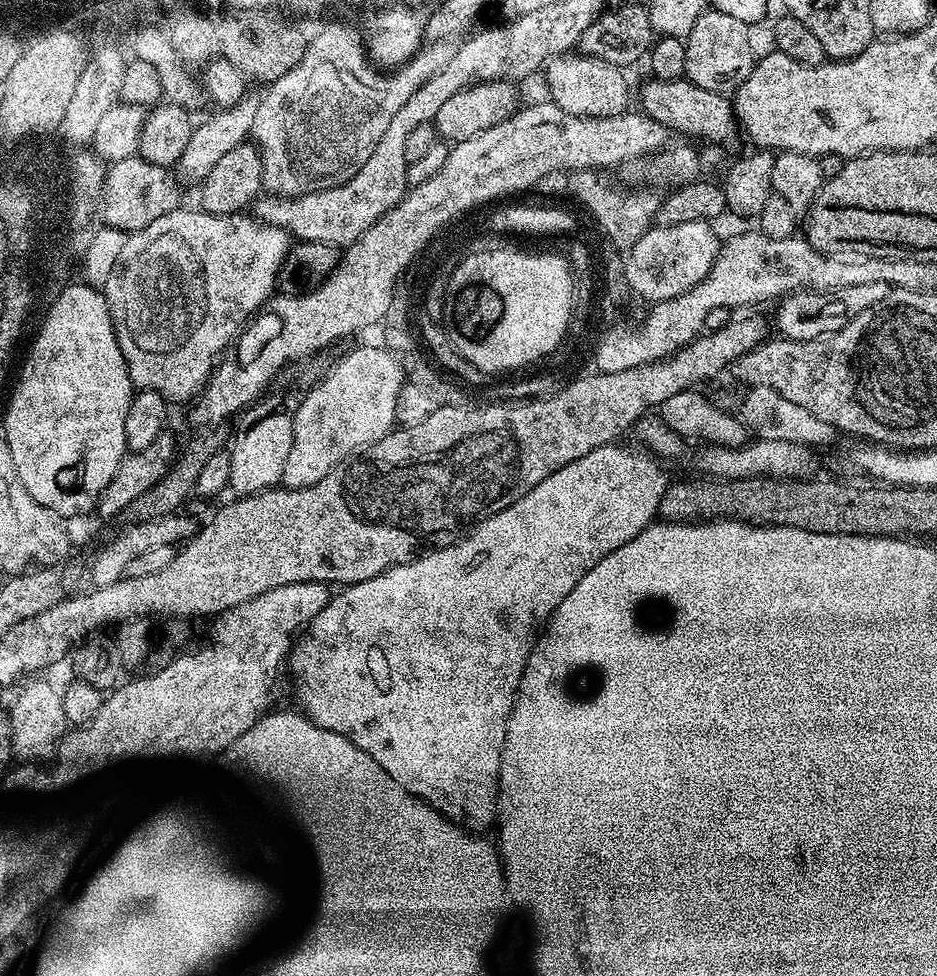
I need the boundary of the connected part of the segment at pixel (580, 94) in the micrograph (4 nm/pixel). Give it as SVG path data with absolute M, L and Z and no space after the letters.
M583 54L555 56L546 65L548 92L551 103L558 105L566 114L579 116L613 116L625 111L628 104L628 80L625 69L610 62Z

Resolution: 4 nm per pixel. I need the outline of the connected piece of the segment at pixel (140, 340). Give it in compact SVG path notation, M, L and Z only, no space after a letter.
M181 206L175 212L162 214L162 218L154 218L154 222L150 222L150 226L131 233L122 248L122 254L118 256L117 264L110 271L110 276L102 287L106 302L110 306L110 318L116 331L122 356L126 358L126 370L130 370L133 389L152 388L158 394L162 394L164 399L169 402L188 399L191 401L193 398L199 397L200 393L204 391L205 384L208 383L225 353L233 347L234 341L239 337L246 321L253 314L259 313L269 303L273 293L277 291L280 267L290 247L290 233L284 228L261 224L259 220L248 214L215 216L209 212L193 208Z

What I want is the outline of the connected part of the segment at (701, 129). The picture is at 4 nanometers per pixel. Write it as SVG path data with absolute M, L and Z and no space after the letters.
M648 78L640 92L640 104L639 107L645 116L654 118L654 122L658 122L673 133L697 136L698 139L709 140L712 144L728 144L738 136L733 101L725 93L702 90L702 86L694 86L694 82L687 78L678 80Z

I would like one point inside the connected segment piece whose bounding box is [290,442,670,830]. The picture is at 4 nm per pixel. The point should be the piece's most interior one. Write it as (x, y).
(420, 665)

